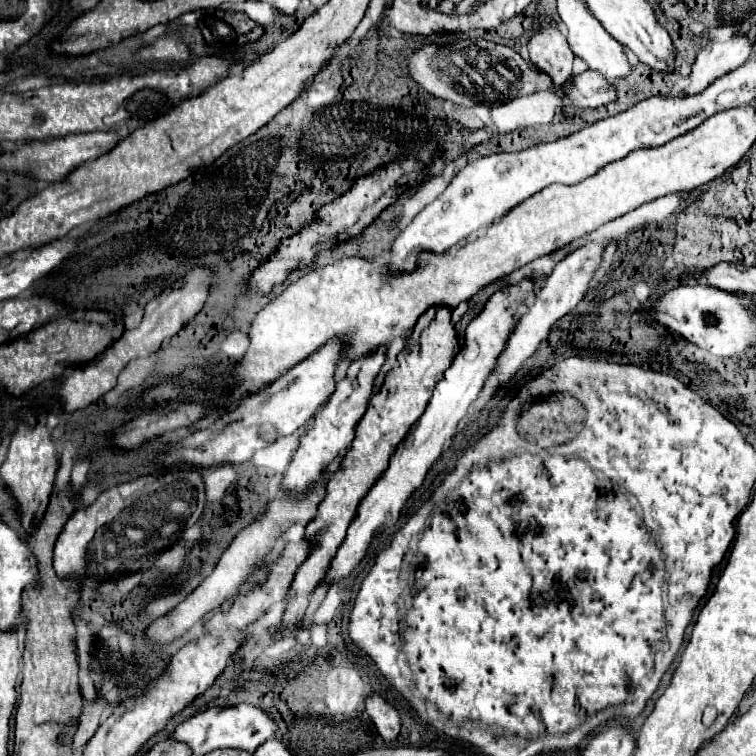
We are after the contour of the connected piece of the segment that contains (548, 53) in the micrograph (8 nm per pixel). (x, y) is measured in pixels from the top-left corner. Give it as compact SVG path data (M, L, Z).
M539 15L537 27L539 29L535 29L527 39L529 61L537 65L537 69L545 71L555 85L563 85L571 75L575 55L551 17Z

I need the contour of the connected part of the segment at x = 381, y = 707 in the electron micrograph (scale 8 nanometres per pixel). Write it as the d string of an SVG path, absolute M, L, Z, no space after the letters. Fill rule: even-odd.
M371 695L365 705L367 705L367 715L371 717L371 721L375 725L375 731L385 741L395 741L399 735L399 729L401 729L399 711L379 695Z

